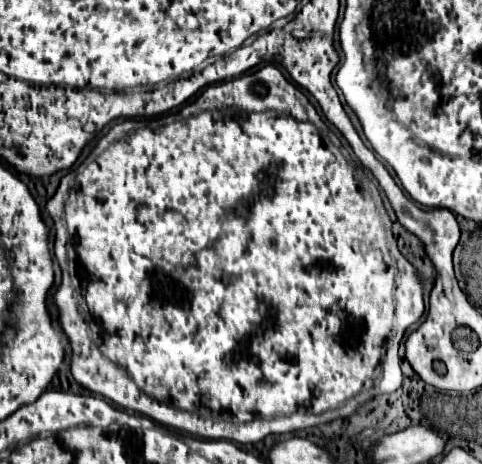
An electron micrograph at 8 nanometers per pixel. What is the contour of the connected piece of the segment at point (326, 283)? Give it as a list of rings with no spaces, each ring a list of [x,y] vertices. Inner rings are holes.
[[[266,64],[252,74],[244,74],[206,88],[202,102],[194,100],[192,104],[188,104],[186,114],[188,116],[176,118],[172,122],[168,122],[168,116],[126,120],[122,124],[116,124],[120,126],[120,137],[116,139],[111,137],[114,132],[112,126],[110,132],[104,136],[108,142],[100,142],[96,158],[83,162],[76,169],[76,178],[73,172],[66,174],[60,180],[56,194],[46,204],[46,210],[54,220],[56,228],[54,254],[62,262],[62,266],[68,266],[68,274],[64,274],[64,282],[60,286],[60,292],[54,294],[54,300],[60,308],[62,328],[70,338],[72,348],[70,370],[74,380],[86,390],[100,394],[126,410],[144,414],[164,426],[172,426],[176,430],[200,438],[212,440],[224,438],[240,444],[260,442],[268,434],[286,434],[310,426],[320,426],[336,418],[348,418],[359,406],[366,404],[374,396],[398,390],[403,381],[398,362],[398,346],[408,326],[419,320],[424,313],[424,282],[420,280],[418,270],[398,249],[396,238],[392,233],[392,222],[384,210],[378,184],[365,170],[358,181],[359,168],[353,165],[354,160],[340,142],[340,138],[330,130],[330,126],[308,102],[308,98],[300,92],[300,88],[294,86],[272,64]],[[394,313],[396,331],[391,340],[392,346],[388,348],[388,356],[398,363],[396,366],[384,367],[386,342],[392,332]]]

